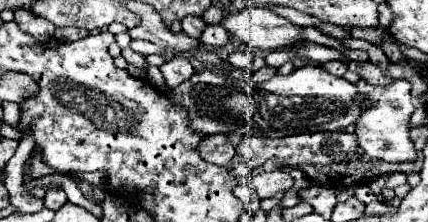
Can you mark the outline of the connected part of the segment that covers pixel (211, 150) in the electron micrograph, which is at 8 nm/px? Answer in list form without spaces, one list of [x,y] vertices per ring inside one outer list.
[[[218,133],[218,137],[204,137],[198,147],[198,153],[204,161],[226,167],[232,161],[236,151],[234,151],[230,139],[222,137],[222,133]]]

